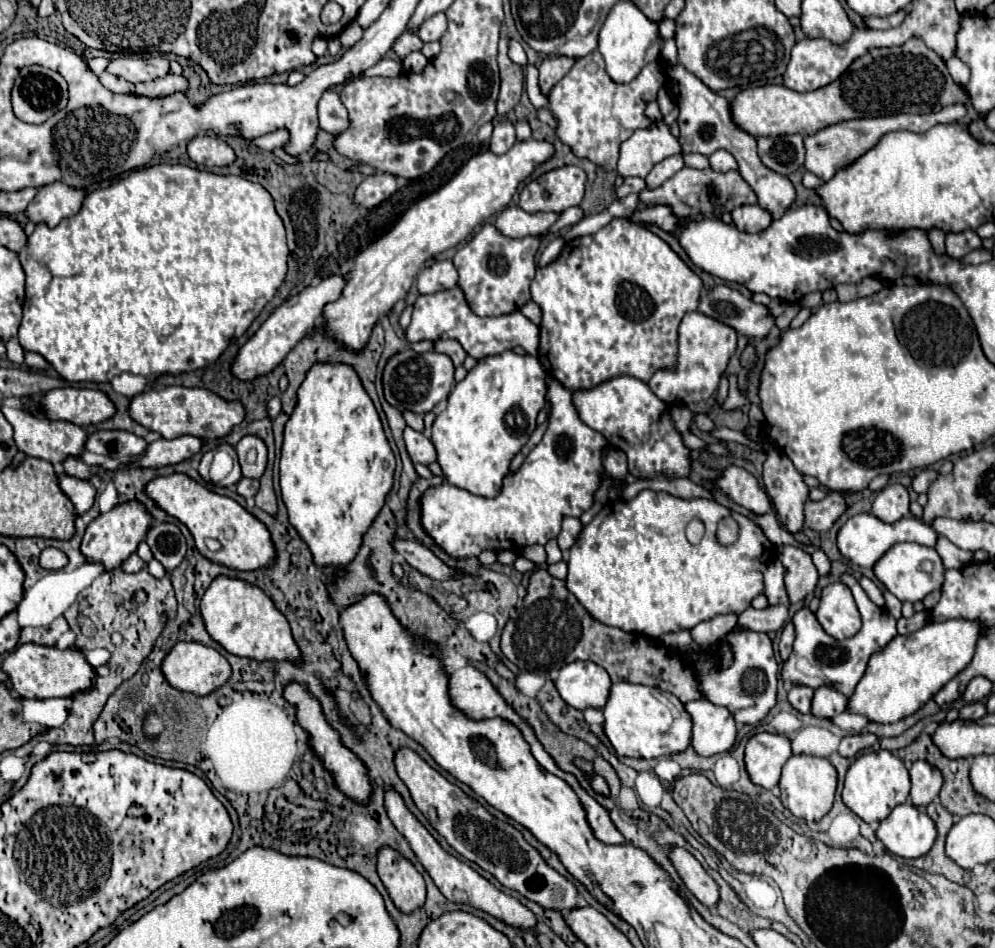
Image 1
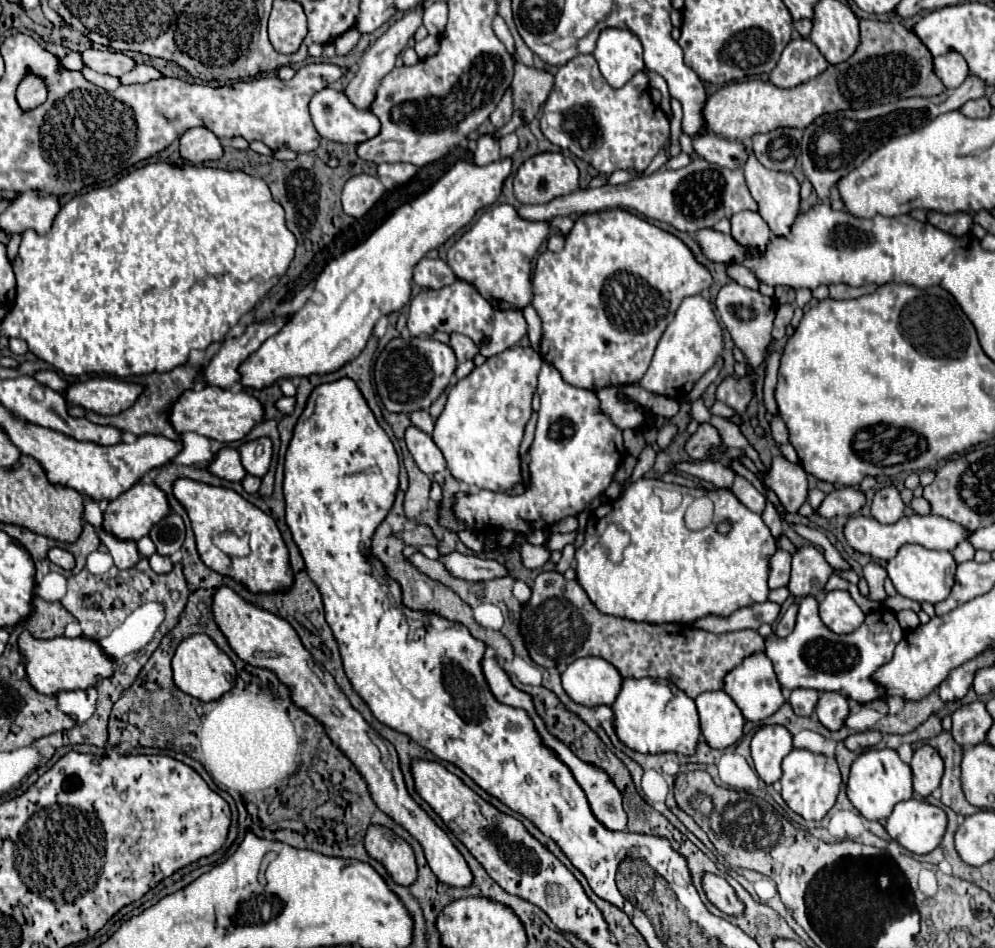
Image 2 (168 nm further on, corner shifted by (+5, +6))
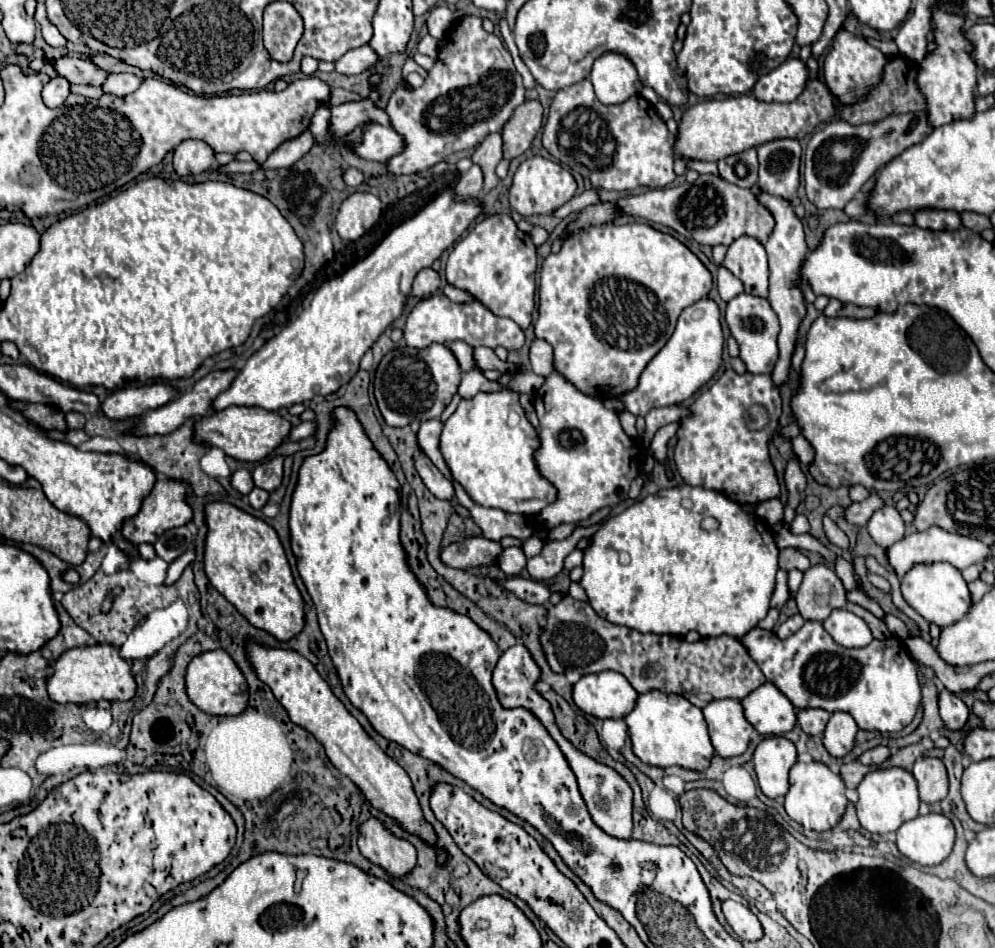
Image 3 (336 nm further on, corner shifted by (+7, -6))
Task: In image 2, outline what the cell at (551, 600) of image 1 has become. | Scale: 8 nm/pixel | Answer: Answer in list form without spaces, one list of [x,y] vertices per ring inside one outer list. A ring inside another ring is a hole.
[[[542,572],[532,586],[532,598],[522,608],[520,630],[526,640],[526,648],[532,660],[542,668],[552,668],[558,664],[572,664],[584,656],[600,656],[614,664],[624,678],[662,678],[676,684],[690,698],[696,698],[708,690],[722,690],[724,676],[746,660],[750,654],[764,652],[764,638],[756,630],[738,630],[726,634],[712,634],[706,630],[692,628],[690,624],[646,624],[646,622],[630,622],[626,618],[614,618],[602,614],[582,590],[576,580],[566,580],[558,572]]]

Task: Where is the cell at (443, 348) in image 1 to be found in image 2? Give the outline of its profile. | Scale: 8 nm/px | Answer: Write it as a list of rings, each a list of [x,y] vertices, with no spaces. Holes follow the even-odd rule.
[[[450,334],[450,346],[454,348],[458,362],[472,360],[478,354],[478,346],[464,334]]]

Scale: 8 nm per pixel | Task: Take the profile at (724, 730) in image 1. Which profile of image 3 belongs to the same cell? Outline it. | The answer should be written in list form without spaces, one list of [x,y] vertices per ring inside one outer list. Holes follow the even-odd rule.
[[[712,700],[702,714],[718,756],[732,758],[746,752],[754,728],[746,722],[740,700]]]

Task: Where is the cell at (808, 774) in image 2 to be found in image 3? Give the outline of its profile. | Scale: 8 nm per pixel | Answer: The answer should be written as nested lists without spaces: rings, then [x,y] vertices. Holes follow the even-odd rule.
[[[796,762],[790,770],[790,788],[788,788],[788,794],[784,796],[784,808],[792,820],[802,824],[804,830],[824,832],[824,830],[830,830],[832,826],[836,826],[838,820],[842,818],[846,804],[848,804],[844,792],[846,792],[846,786],[842,782],[842,778],[838,774],[830,772],[830,768],[826,764]]]

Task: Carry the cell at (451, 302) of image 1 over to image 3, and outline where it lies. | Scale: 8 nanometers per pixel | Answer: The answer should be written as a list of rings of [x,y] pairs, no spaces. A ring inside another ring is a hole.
[[[438,292],[430,298],[420,300],[416,304],[416,308],[410,312],[410,316],[406,320],[406,328],[404,328],[404,340],[412,348],[426,348],[430,342],[448,344],[454,340],[464,340],[472,348],[488,346],[494,350],[498,346],[504,346],[506,350],[520,350],[524,346],[524,332],[510,318],[494,316],[478,300],[456,304],[446,294]]]

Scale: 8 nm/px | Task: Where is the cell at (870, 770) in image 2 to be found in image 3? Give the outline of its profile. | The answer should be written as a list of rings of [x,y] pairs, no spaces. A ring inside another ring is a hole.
[[[904,768],[872,770],[862,778],[862,782],[858,786],[856,814],[858,814],[862,828],[868,830],[870,834],[896,832],[902,822],[918,816],[918,806],[920,806],[920,798],[918,798],[918,790],[916,790],[916,780]]]

